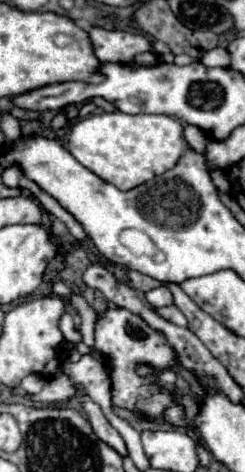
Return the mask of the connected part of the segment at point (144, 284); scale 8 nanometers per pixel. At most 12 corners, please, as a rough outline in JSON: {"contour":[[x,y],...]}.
{"contour":[[130,272],[128,278],[134,288],[148,292],[162,282],[140,274]]}

